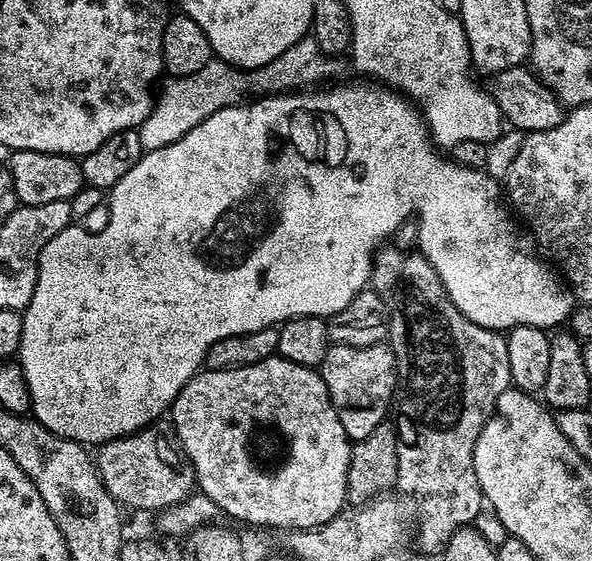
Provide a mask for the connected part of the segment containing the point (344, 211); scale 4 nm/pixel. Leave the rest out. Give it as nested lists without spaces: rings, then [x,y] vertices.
[[[381,82],[362,83],[366,84],[338,84],[335,88],[323,87],[321,90],[295,90],[281,94],[266,94],[261,98],[255,99],[258,100],[255,104],[243,102],[235,104],[232,108],[216,110],[216,114],[212,114],[212,118],[204,118],[204,122],[200,122],[200,126],[192,126],[192,130],[188,130],[188,134],[184,134],[184,138],[180,138],[160,150],[152,150],[142,155],[140,162],[136,162],[136,166],[132,166],[132,170],[128,170],[128,174],[124,174],[124,178],[120,178],[120,182],[116,182],[116,186],[109,189],[108,208],[110,204],[110,217],[107,218],[106,225],[104,225],[99,232],[85,232],[82,226],[71,226],[60,230],[60,234],[56,234],[56,238],[52,238],[48,242],[48,246],[44,246],[44,250],[40,250],[40,254],[38,255],[36,290],[32,294],[28,306],[22,312],[24,334],[22,335],[20,350],[17,355],[17,359],[20,361],[22,369],[24,370],[24,378],[28,378],[30,407],[32,409],[33,419],[43,424],[48,430],[55,432],[58,436],[74,440],[76,443],[83,446],[91,446],[90,444],[94,444],[93,446],[101,446],[105,444],[107,440],[118,440],[122,436],[129,436],[131,432],[138,432],[142,428],[153,425],[155,421],[157,421],[154,420],[157,416],[165,417],[167,415],[170,405],[174,403],[182,387],[205,365],[208,350],[212,346],[216,346],[216,342],[220,342],[220,338],[232,338],[232,334],[248,334],[252,330],[272,328],[281,325],[285,321],[294,320],[297,316],[320,316],[329,318],[336,315],[340,310],[344,310],[344,306],[348,306],[348,302],[352,302],[352,298],[356,298],[356,294],[367,287],[368,281],[372,276],[372,257],[376,249],[383,241],[390,238],[405,220],[411,219],[413,216],[416,217],[419,226],[417,247],[420,249],[422,255],[426,257],[427,262],[436,270],[440,282],[446,287],[446,293],[450,295],[454,305],[472,322],[476,322],[485,328],[495,330],[509,330],[515,328],[517,324],[527,324],[528,326],[554,330],[567,323],[570,313],[573,312],[576,307],[576,297],[573,292],[563,287],[559,277],[555,275],[553,271],[550,273],[532,253],[525,252],[525,250],[518,245],[518,232],[514,229],[513,222],[510,221],[511,213],[508,211],[504,200],[504,205],[502,205],[502,200],[498,197],[498,188],[500,192],[499,181],[489,176],[483,169],[460,166],[457,161],[451,160],[449,155],[443,154],[440,151],[439,145],[434,143],[430,129],[422,113],[418,111],[417,107],[415,107],[407,97],[399,94],[395,89]]]

